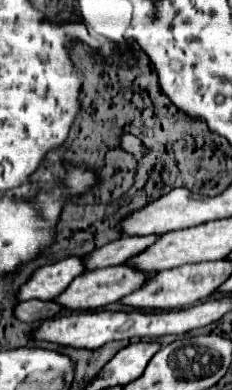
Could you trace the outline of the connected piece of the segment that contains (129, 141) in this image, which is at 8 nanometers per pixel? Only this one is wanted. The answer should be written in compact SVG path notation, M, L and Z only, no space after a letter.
M128 133L120 135L120 145L122 145L128 153L132 153L136 159L140 159L142 153L144 153L144 145L142 145L142 141L140 141L138 137L134 137L134 135L128 135Z

